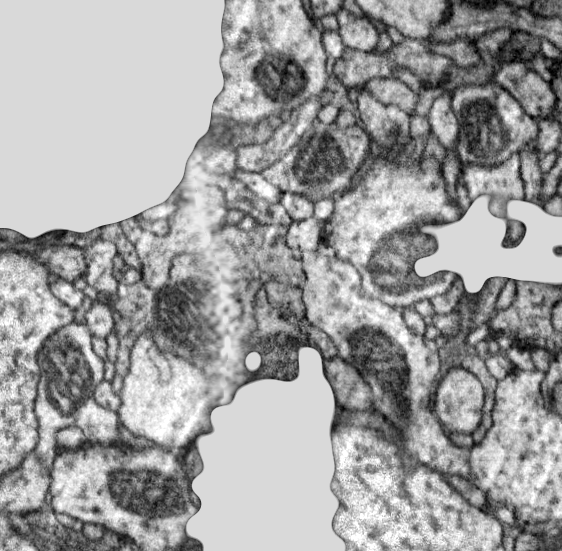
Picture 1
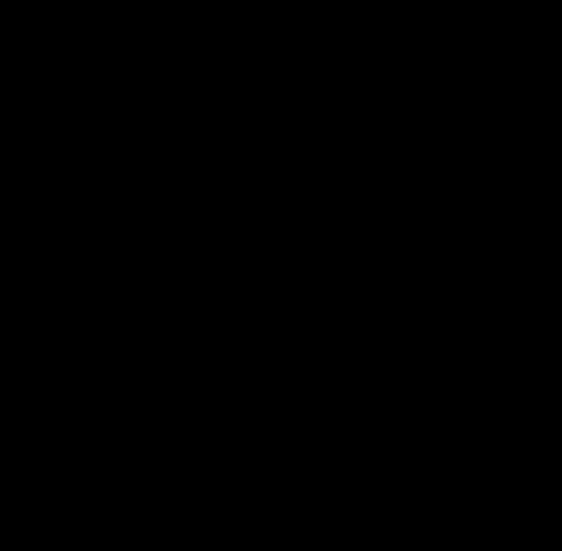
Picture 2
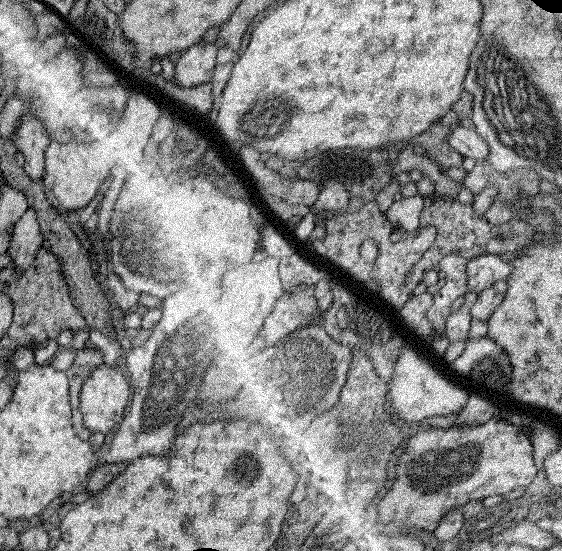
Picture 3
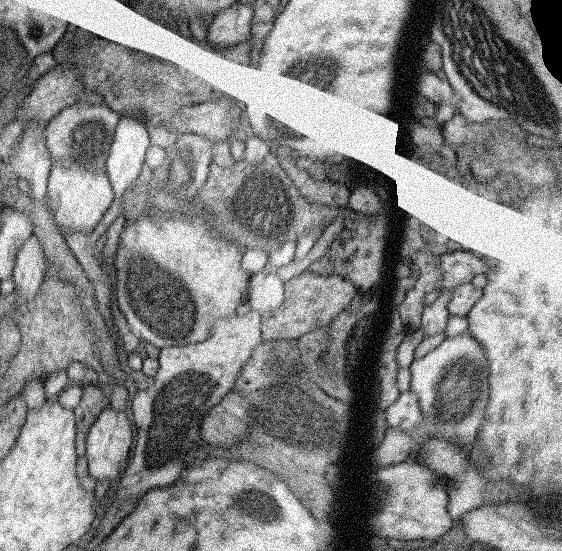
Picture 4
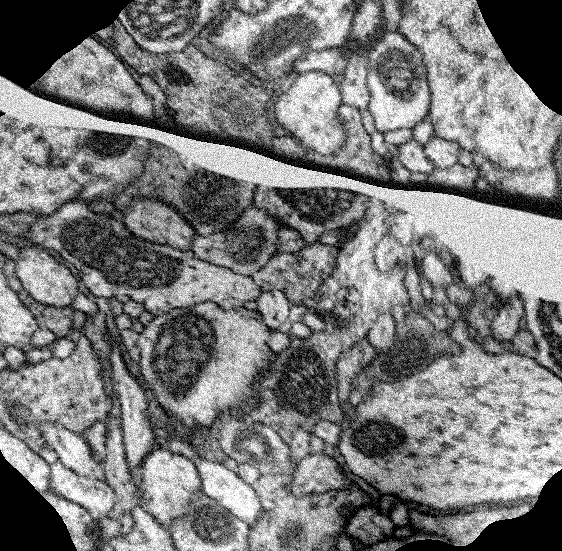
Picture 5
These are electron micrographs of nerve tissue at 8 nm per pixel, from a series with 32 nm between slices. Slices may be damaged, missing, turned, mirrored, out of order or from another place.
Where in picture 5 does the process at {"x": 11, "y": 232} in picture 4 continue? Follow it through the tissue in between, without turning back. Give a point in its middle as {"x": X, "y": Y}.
{"x": 99, "y": 499}

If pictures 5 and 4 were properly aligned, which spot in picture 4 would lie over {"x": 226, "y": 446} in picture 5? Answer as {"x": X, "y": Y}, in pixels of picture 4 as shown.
{"x": 152, "y": 192}

